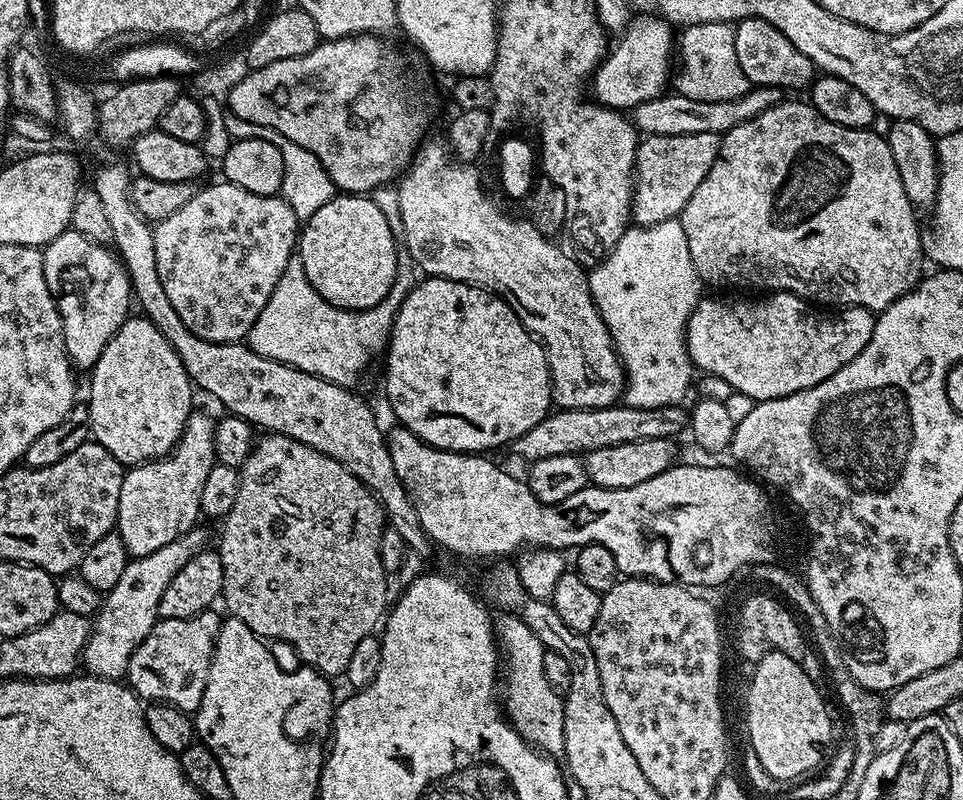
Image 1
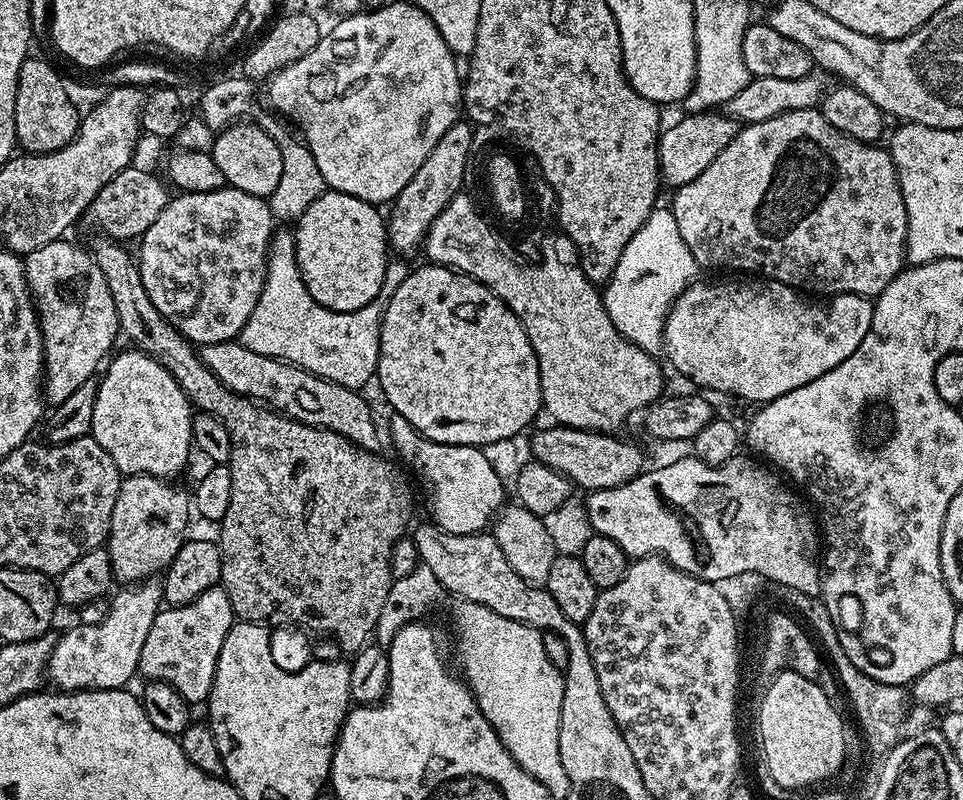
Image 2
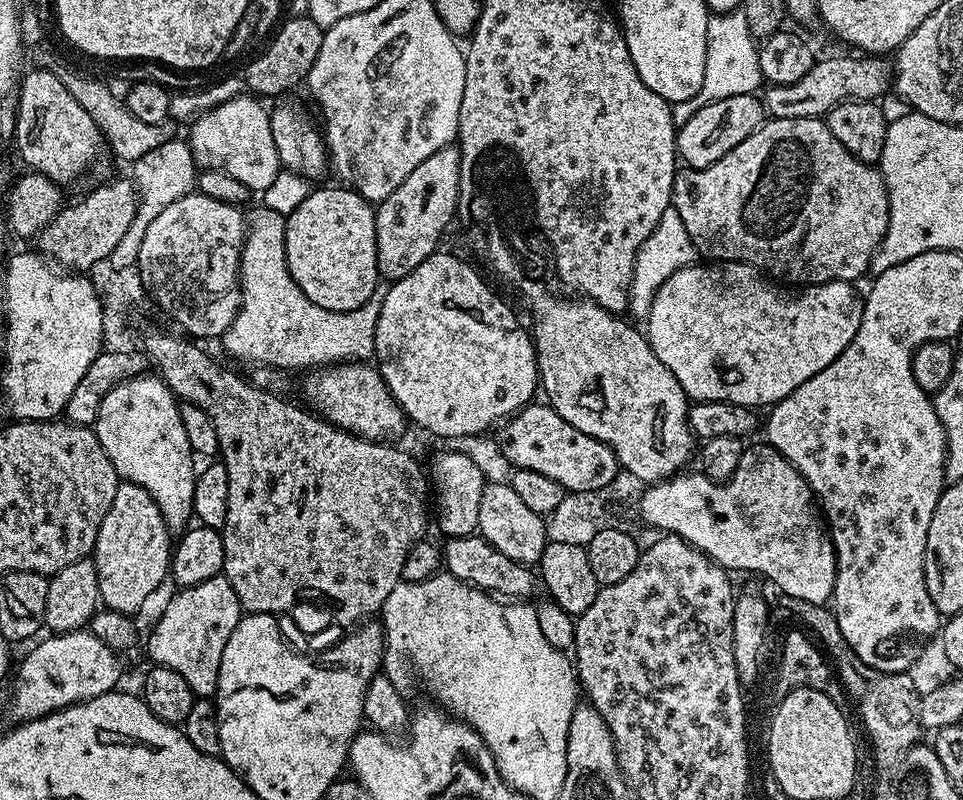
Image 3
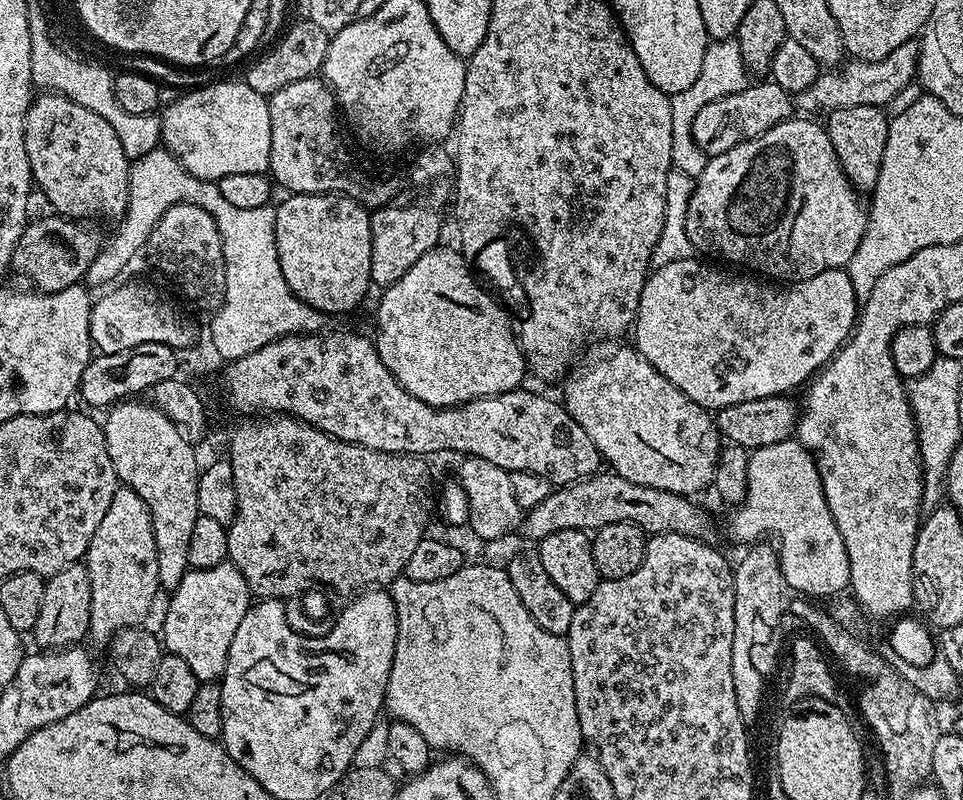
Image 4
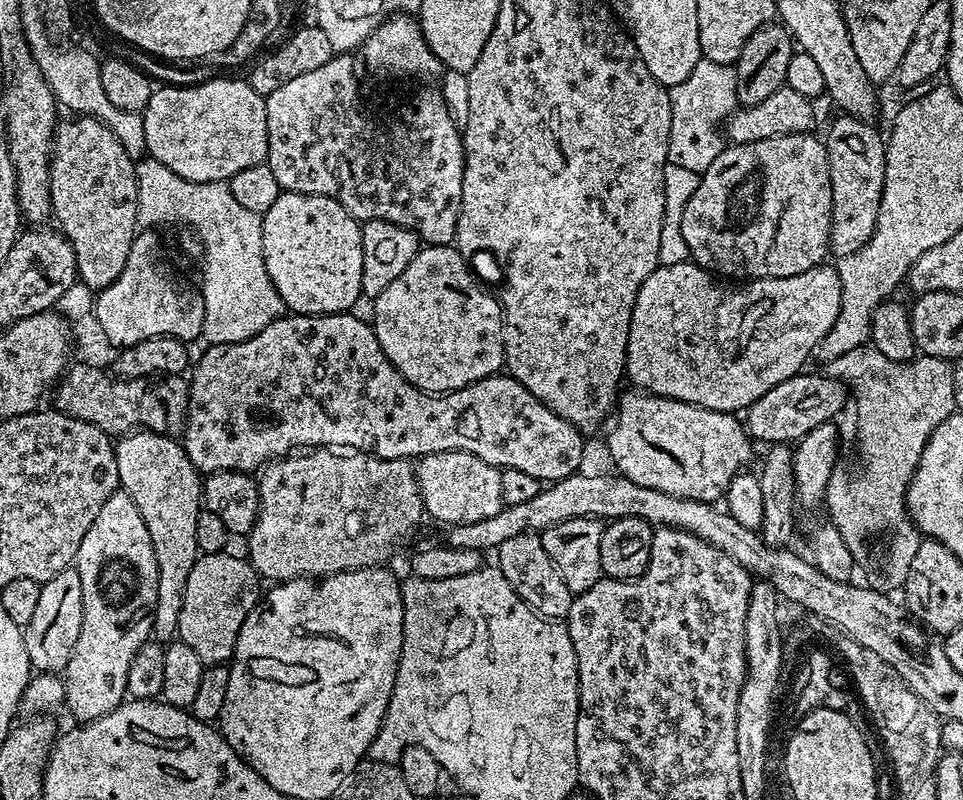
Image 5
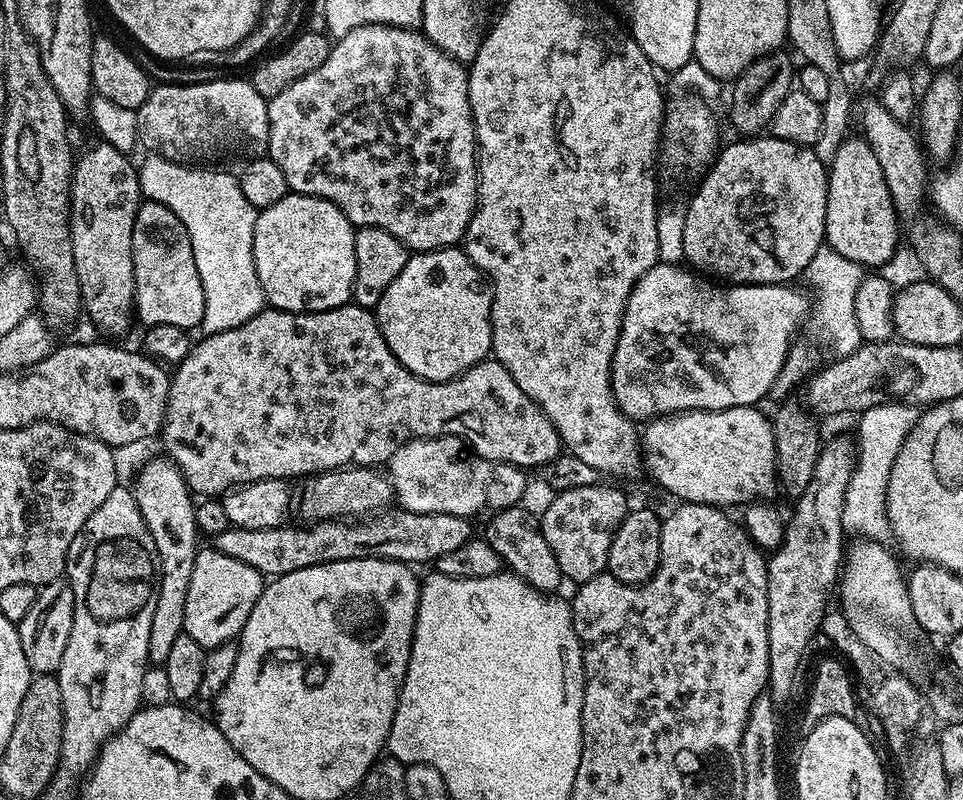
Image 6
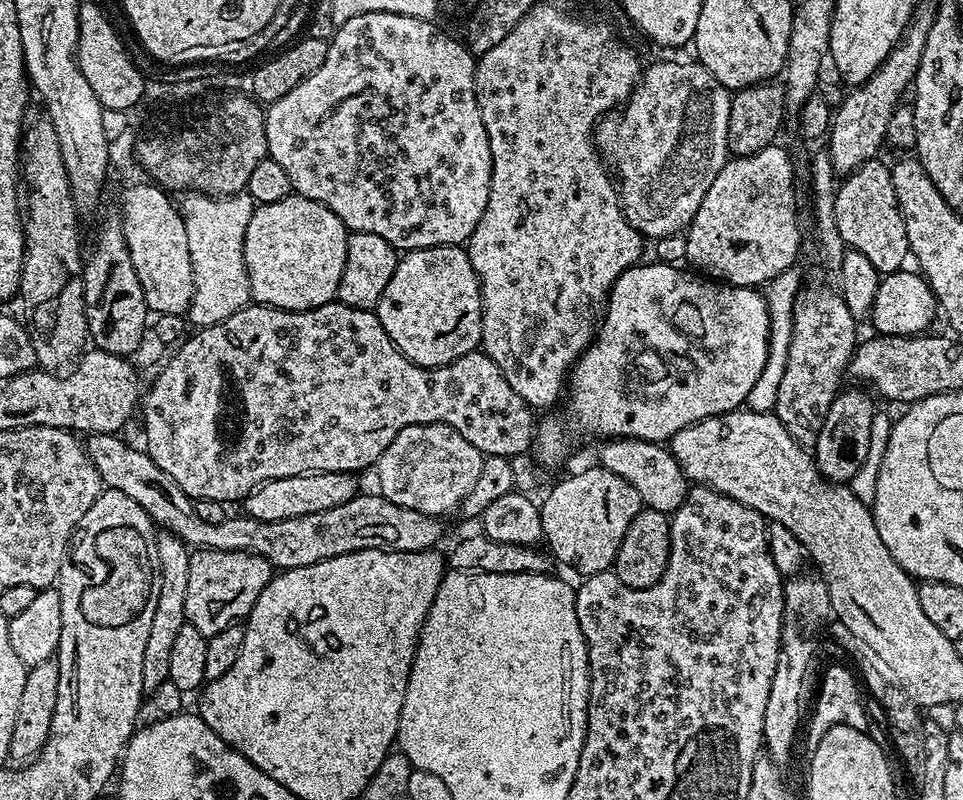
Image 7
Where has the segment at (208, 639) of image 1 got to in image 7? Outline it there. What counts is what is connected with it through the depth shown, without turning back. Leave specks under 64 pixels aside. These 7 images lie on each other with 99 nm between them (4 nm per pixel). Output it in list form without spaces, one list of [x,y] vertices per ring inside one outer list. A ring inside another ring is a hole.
[[[197,548],[190,555],[190,583],[186,585],[184,618],[202,635],[210,637],[226,626],[243,621],[258,594],[272,581],[274,569],[266,558],[252,552],[227,552]]]

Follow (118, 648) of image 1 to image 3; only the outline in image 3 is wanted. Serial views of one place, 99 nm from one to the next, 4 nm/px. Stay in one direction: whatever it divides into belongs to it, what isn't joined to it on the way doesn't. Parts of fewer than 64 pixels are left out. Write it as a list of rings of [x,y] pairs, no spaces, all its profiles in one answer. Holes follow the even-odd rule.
[[[92,631],[62,632],[45,637],[41,644],[31,645],[33,648],[25,654],[16,674],[16,686],[8,704],[8,716],[12,722],[37,720],[72,704],[98,698],[119,685],[116,683],[120,680],[121,657],[116,649],[106,646],[106,642],[99,640]]]

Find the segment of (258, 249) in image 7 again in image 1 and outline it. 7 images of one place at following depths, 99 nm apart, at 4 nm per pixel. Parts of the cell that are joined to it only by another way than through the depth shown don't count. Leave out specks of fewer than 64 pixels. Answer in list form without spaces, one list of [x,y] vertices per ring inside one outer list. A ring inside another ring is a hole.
[[[336,194],[317,213],[314,213],[312,217],[303,221],[302,227],[298,232],[298,255],[302,266],[306,270],[306,278],[310,282],[310,286],[314,286],[314,290],[318,290],[318,294],[322,294],[322,298],[326,302],[330,302],[336,308],[343,308],[349,312],[361,312],[370,306],[378,306],[378,302],[382,302],[382,298],[386,298],[386,294],[396,277],[397,247],[398,241],[390,234],[390,226],[388,225],[387,218],[382,215],[382,210],[378,210],[378,206],[374,206],[372,199],[364,194]]]

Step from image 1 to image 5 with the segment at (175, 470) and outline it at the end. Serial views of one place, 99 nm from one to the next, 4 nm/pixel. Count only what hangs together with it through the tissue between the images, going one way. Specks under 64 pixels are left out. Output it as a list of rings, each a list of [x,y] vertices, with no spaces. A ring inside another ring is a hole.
[[[117,490],[110,498],[106,498],[106,506],[98,510],[98,518],[86,530],[86,538],[82,538],[82,546],[78,546],[78,554],[74,561],[74,567],[78,570],[78,578],[82,578],[82,630],[78,634],[78,642],[74,642],[74,654],[70,654],[70,662],[64,667],[62,679],[64,682],[64,704],[72,711],[73,721],[87,722],[97,720],[100,716],[110,714],[119,704],[124,703],[128,691],[128,675],[130,674],[130,662],[134,662],[134,654],[143,644],[149,643],[153,635],[152,615],[158,602],[158,558],[154,558],[154,546],[150,542],[150,530],[142,522],[142,514],[138,514],[138,506],[134,506],[134,498],[122,490]]]

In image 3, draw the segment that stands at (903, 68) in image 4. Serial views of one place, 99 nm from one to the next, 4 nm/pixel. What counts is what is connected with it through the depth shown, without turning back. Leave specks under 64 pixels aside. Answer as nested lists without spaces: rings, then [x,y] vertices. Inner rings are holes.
[[[828,56],[817,59],[803,78],[793,84],[773,84],[763,89],[764,111],[771,119],[778,118],[824,118],[836,107],[848,100],[879,101],[884,91],[889,91],[894,76],[880,58],[856,56]]]

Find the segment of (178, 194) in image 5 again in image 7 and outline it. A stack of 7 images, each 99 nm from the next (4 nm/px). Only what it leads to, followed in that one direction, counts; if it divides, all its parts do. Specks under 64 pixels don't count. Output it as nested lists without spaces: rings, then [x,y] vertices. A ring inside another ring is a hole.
[[[247,191],[232,196],[207,196],[205,192],[190,192],[178,200],[180,217],[186,226],[186,242],[190,242],[190,262],[194,294],[186,313],[189,325],[197,329],[220,324],[230,314],[248,307],[252,300],[250,278],[244,261],[244,239],[254,201]]]

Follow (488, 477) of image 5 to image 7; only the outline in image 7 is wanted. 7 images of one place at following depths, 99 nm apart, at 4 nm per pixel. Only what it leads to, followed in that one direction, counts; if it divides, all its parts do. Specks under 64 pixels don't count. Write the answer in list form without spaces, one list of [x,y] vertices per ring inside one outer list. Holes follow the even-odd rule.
[[[444,423],[411,424],[390,442],[374,465],[379,493],[390,502],[431,516],[444,516],[463,503],[481,476],[483,453]]]

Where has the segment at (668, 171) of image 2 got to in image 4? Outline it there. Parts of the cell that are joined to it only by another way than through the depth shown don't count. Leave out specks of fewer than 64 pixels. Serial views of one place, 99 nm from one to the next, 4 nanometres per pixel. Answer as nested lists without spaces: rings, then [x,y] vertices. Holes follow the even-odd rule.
[[[764,82],[749,83],[747,88],[738,90],[738,94],[730,94],[726,98],[710,102],[710,106],[704,107],[698,118],[694,118],[694,142],[707,156],[711,158],[718,154],[726,154],[726,150],[750,138],[766,134],[766,130],[778,126],[784,120],[793,119],[793,93],[782,90],[782,86],[771,82],[760,83]]]

